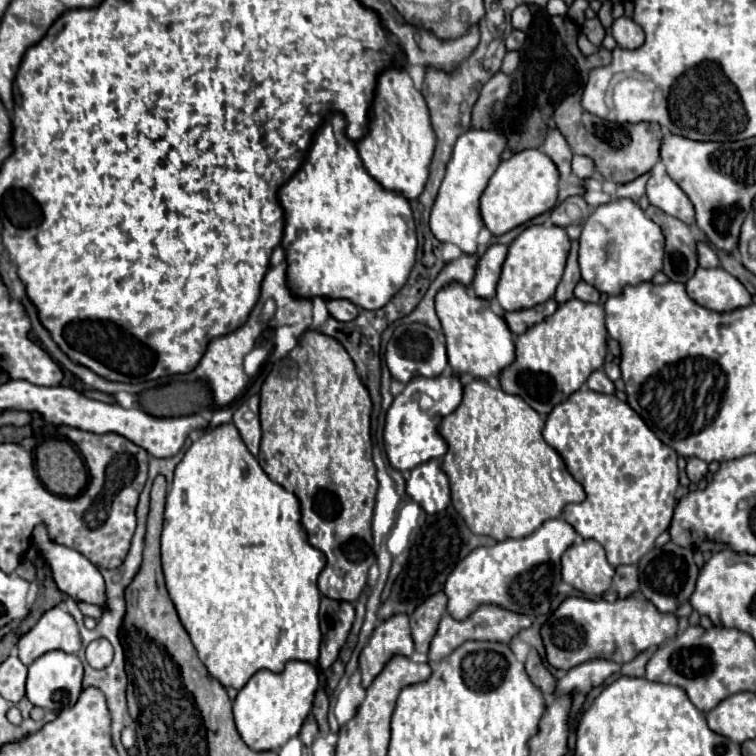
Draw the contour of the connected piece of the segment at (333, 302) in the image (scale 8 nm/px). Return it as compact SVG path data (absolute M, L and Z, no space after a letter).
M327 299L327 309L337 321L353 321L359 315L359 309L347 299Z

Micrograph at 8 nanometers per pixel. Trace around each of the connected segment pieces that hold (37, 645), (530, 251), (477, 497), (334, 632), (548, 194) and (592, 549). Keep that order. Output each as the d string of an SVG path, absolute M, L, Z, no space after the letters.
M53 607L47 613L43 613L35 627L19 639L17 653L23 665L31 665L37 657L41 657L47 651L63 649L65 653L77 653L79 647L81 637L75 619L67 611Z
M531 225L511 245L503 263L501 279L497 283L497 303L503 311L521 311L545 303L555 295L555 289L563 277L565 261L569 255L569 237L563 227L557 225Z
M473 379L471 383L467 383L465 389L463 389L463 401L461 401L461 405L459 405L451 415L447 415L447 417L441 419L441 423L439 423L439 433L441 433L441 437L447 441L447 447L449 447L447 453L445 453L443 459L441 459L441 469L443 469L443 473L449 477L451 503L453 503L453 507L457 509L457 513L463 517L463 521L469 525L469 529L471 529L473 533L477 533L477 535L489 535L489 537L493 537L495 541L503 541L503 539L509 539L509 537L521 539L521 537L531 535L537 527L541 527L543 521L559 517L561 511L563 511L563 507L565 507L567 503L585 501L585 491L583 491L581 483L577 483L577 481L573 479L573 475L569 473L563 457L561 457L551 445L545 443L545 439L543 439L543 435L541 435L543 425L545 425L543 417L541 417L535 409L531 409L529 405L525 405L525 401L521 401L521 397L513 397L513 395L501 391L501 389L493 389L493 387L491 387L487 381L483 381L483 379Z
M329 597L321 599L321 655L319 655L319 669L325 671L339 655L339 649L347 641L351 625L355 621L355 607L347 601L335 601Z
M523 149L511 159L501 161L487 189L481 195L481 217L493 235L503 235L517 225L531 221L533 217L549 211L557 203L559 173L551 157L539 149Z
M593 539L573 543L563 553L561 565L563 581L585 595L603 595L609 589L615 573L605 557L605 549Z

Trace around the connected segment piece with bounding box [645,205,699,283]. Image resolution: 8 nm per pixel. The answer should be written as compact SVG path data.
M649 205L645 211L657 225L661 225L663 235L665 235L665 259L663 259L663 271L671 281L677 283L687 283L689 277L693 277L697 269L697 249L695 249L695 239L689 231L689 227L663 213L661 209Z

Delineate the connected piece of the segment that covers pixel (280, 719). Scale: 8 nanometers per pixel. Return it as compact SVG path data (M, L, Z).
M289 661L283 673L257 671L233 701L235 725L247 747L253 751L279 751L301 731L313 707L317 685L317 669L305 661Z

